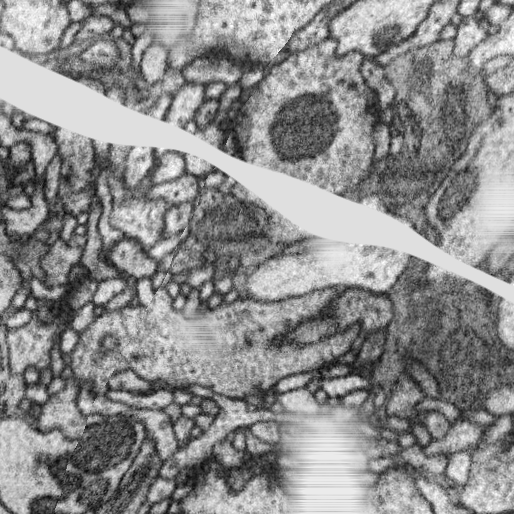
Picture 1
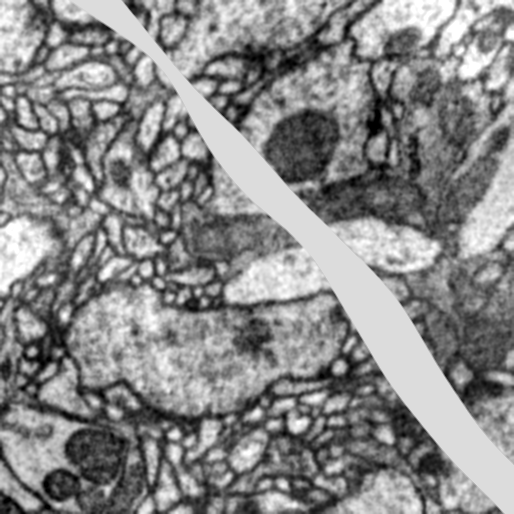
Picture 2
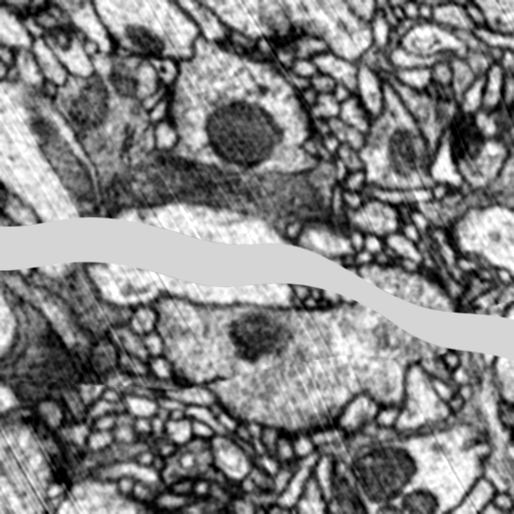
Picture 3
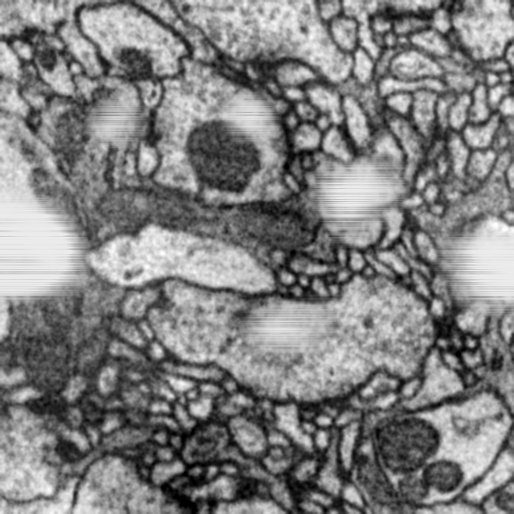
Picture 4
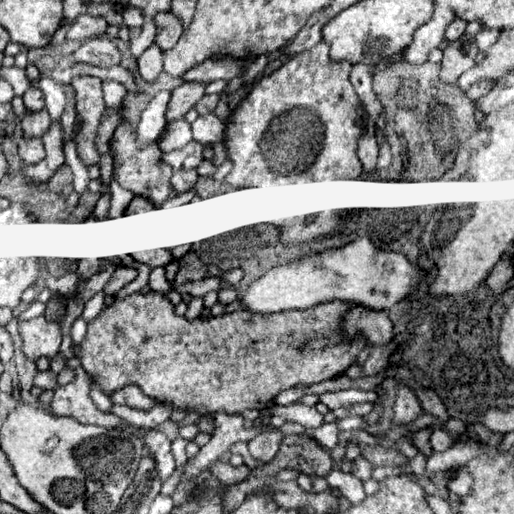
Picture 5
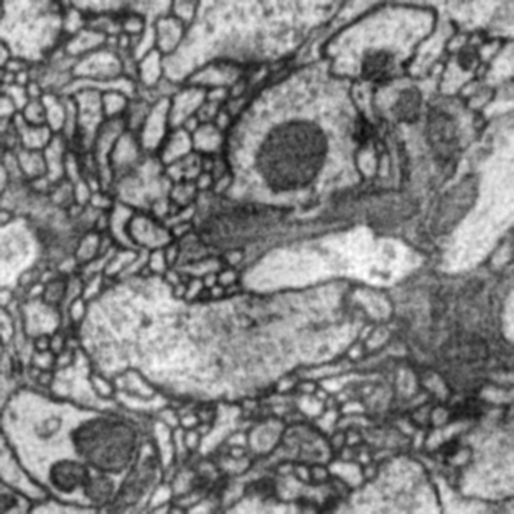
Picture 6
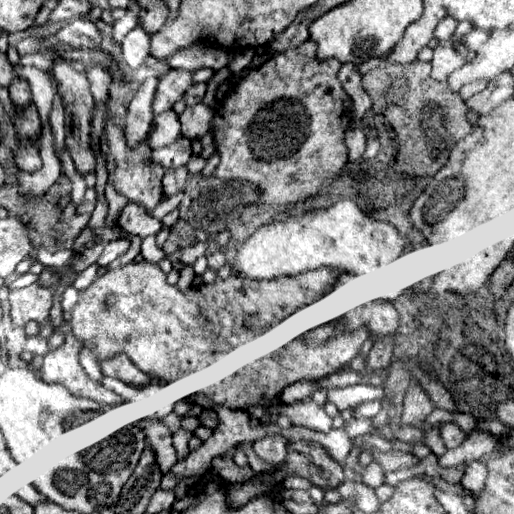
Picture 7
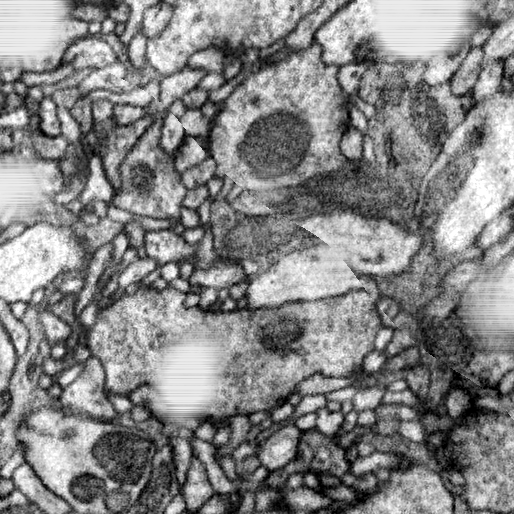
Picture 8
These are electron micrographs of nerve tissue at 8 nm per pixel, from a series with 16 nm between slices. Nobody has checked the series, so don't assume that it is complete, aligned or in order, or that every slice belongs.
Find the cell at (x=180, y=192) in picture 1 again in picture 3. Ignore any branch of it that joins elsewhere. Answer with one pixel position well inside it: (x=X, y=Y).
(x=343, y=133)

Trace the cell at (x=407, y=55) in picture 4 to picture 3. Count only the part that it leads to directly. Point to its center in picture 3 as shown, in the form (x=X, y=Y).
(x=425, y=39)

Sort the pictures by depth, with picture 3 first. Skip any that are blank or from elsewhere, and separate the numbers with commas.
3, 8, 2, 4, 6, 5, 7, 1

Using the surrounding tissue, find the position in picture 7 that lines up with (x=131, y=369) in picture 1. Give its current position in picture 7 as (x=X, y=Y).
(x=124, y=353)

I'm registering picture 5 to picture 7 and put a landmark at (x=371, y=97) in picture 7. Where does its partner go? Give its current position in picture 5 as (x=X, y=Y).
(x=383, y=102)

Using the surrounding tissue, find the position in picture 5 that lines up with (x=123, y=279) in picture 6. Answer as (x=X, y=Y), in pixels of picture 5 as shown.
(x=123, y=297)

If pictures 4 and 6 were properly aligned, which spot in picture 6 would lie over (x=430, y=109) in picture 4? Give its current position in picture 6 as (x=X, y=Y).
(x=83, y=109)

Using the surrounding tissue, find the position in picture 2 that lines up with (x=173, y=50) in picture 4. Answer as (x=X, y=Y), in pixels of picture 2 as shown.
(x=361, y=32)

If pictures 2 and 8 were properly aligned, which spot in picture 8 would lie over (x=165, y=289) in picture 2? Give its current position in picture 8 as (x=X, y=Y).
(x=190, y=292)

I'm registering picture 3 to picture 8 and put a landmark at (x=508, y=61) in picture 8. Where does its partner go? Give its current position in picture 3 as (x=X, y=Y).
(x=8, y=54)

